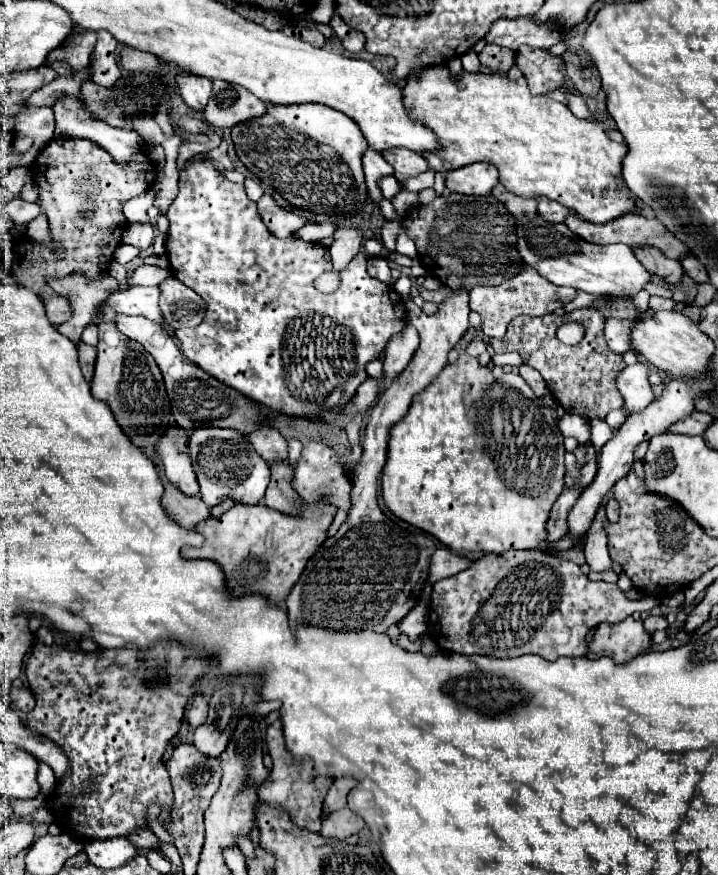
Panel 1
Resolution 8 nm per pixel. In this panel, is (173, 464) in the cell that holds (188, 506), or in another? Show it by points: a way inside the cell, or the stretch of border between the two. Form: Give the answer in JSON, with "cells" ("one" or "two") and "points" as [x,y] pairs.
{"cells":"two","points":[[161,468],[163,468],[163,470],[165,471],[165,476],[182,493],[184,493],[184,495],[200,496]]}

